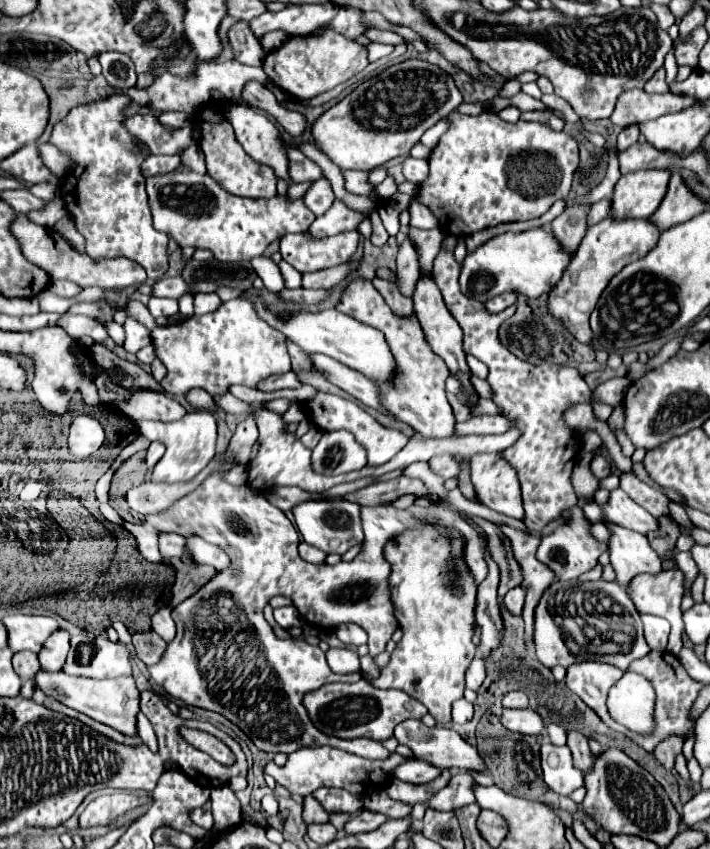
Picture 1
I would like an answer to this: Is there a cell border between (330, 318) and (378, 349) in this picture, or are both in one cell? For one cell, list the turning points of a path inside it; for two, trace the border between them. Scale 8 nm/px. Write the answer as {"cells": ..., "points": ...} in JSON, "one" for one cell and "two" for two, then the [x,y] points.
{"cells":"one","points":[[352,344]]}

